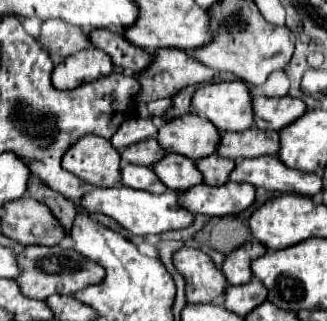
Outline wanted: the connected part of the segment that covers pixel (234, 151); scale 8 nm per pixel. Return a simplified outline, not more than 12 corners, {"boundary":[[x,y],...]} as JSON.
{"boundary":[[221,133],[217,155],[253,159],[277,155],[279,133]]}

